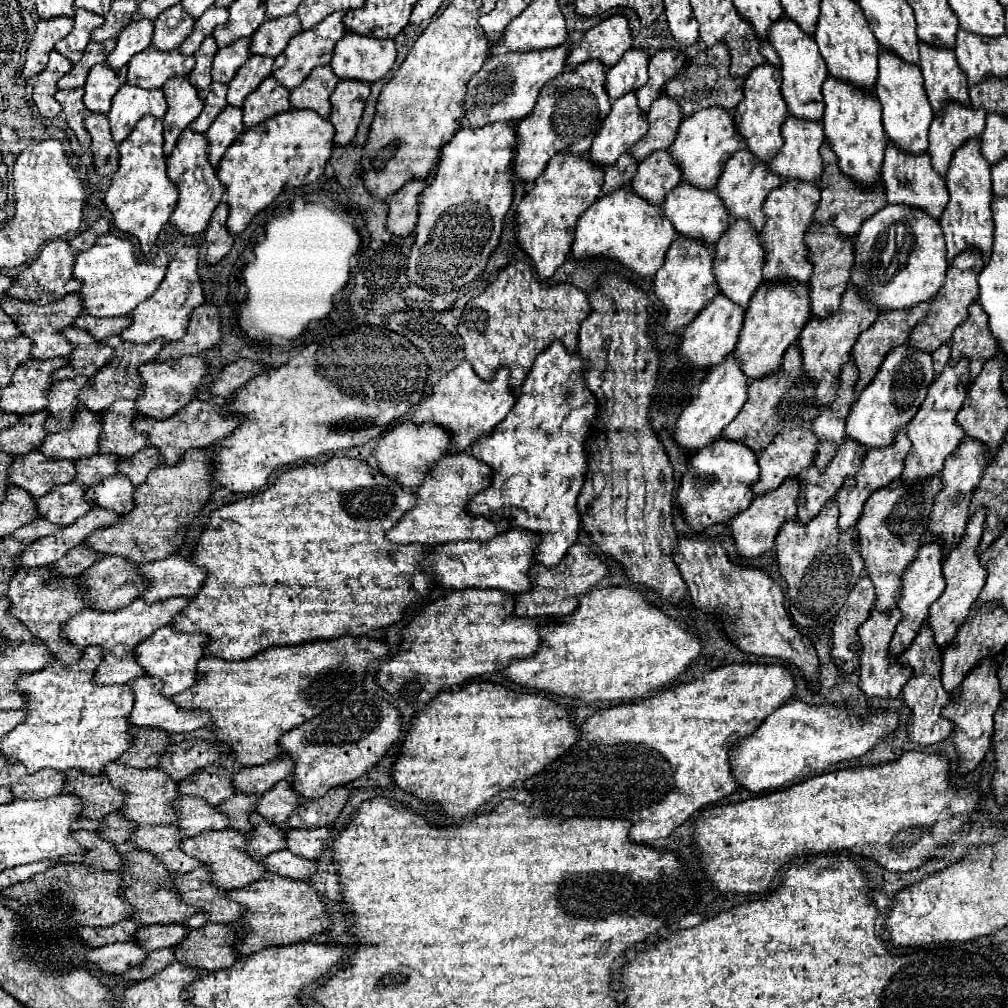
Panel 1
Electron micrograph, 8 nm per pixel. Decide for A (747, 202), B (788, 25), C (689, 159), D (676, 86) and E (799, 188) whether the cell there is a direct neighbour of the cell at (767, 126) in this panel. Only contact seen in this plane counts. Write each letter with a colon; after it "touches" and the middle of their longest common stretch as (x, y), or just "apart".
A: touches (757, 157)
B: touches (781, 91)
C: touches (738, 132)
D: touches (743, 95)
E: apart

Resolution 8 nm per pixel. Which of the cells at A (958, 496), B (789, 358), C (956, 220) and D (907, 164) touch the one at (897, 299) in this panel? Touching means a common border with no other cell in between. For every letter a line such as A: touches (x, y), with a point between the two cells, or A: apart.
A: apart
B: apart
C: touches (944, 239)
D: touches (915, 207)

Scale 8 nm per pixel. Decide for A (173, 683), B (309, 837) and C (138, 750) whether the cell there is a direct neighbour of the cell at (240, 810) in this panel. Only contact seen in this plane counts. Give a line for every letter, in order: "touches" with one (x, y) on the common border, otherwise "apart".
A: apart
B: apart
C: apart

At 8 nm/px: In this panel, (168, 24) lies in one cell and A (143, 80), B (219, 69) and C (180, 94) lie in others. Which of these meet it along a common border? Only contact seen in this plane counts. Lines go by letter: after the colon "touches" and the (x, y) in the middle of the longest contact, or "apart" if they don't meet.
A: touches (162, 49)
B: apart
C: apart

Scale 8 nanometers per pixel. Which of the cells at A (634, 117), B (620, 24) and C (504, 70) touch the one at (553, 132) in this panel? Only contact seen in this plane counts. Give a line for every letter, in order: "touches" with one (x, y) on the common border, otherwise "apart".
A: touches (601, 125)
B: touches (586, 61)
C: touches (538, 95)

